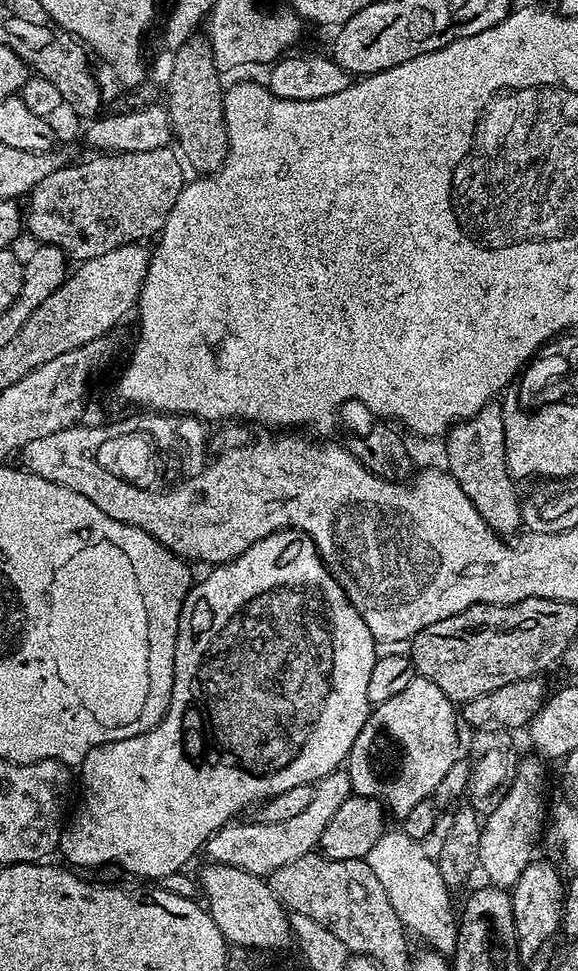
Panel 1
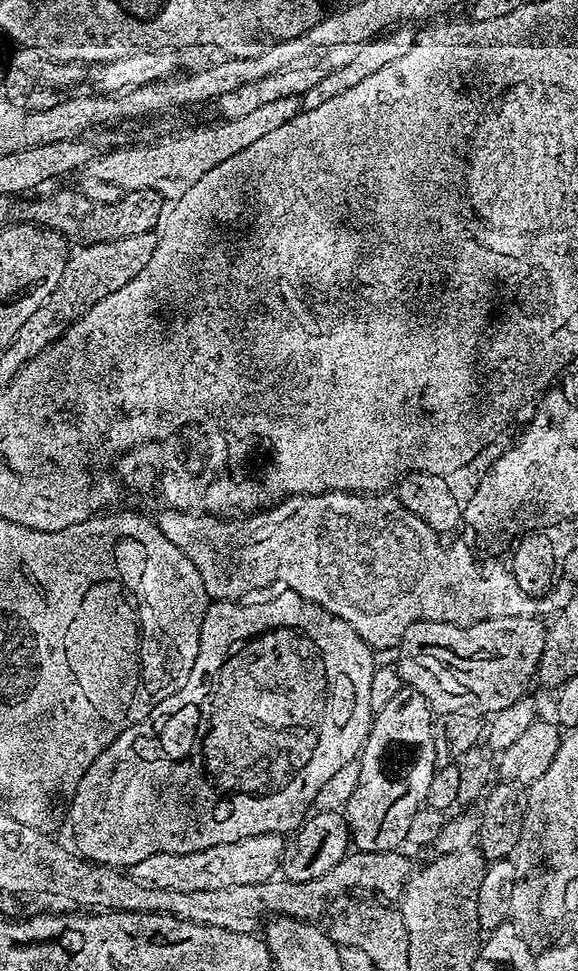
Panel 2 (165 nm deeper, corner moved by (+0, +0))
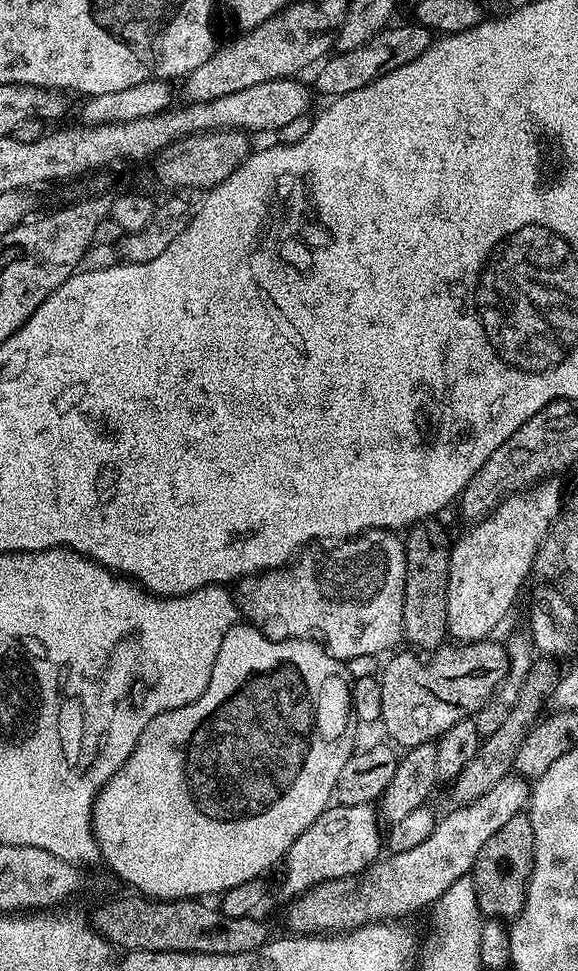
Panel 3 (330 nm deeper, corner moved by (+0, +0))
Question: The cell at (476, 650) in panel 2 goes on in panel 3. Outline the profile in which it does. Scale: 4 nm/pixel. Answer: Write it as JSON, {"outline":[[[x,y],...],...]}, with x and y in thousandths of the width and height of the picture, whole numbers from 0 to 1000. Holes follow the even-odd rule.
{"outline":[[[846,657],[815,661],[775,661],[742,670],[732,677],[735,680],[725,680],[727,676],[713,669],[687,670],[678,674],[687,674],[687,676],[673,675],[664,693],[656,693],[654,696],[661,706],[661,735],[656,745],[664,746],[666,752],[671,753],[673,760],[670,759],[670,761],[680,767],[694,766],[694,771],[704,772],[725,766],[746,766],[766,754],[779,752],[779,748],[785,748],[785,744],[822,738],[825,736],[822,733],[843,721],[846,724],[853,720],[875,692],[874,664],[870,662],[856,663],[855,660],[856,658]]]}

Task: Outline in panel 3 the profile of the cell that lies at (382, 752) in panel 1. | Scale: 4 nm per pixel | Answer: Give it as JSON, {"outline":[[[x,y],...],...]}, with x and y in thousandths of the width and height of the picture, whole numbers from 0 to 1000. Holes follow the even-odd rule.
{"outline":[[[583,827],[571,830],[543,848],[529,851],[522,859],[516,859],[491,881],[484,919],[497,925],[510,925],[566,906],[600,907],[602,902],[621,903],[659,881],[657,873],[661,877],[661,849],[644,828]]]}

